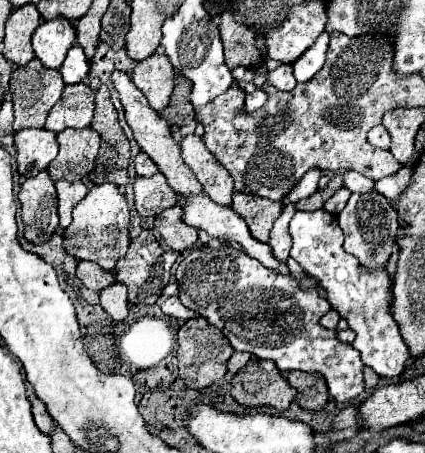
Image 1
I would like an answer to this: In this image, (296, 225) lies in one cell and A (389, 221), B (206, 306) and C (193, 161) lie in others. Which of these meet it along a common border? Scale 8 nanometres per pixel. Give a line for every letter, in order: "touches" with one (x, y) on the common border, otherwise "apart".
A: touches (350, 253)
B: touches (359, 353)
C: apart

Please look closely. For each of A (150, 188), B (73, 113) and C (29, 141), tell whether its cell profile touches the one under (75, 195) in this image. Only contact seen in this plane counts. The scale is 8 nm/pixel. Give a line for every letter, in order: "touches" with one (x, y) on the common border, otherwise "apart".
A: apart
B: apart
C: apart

